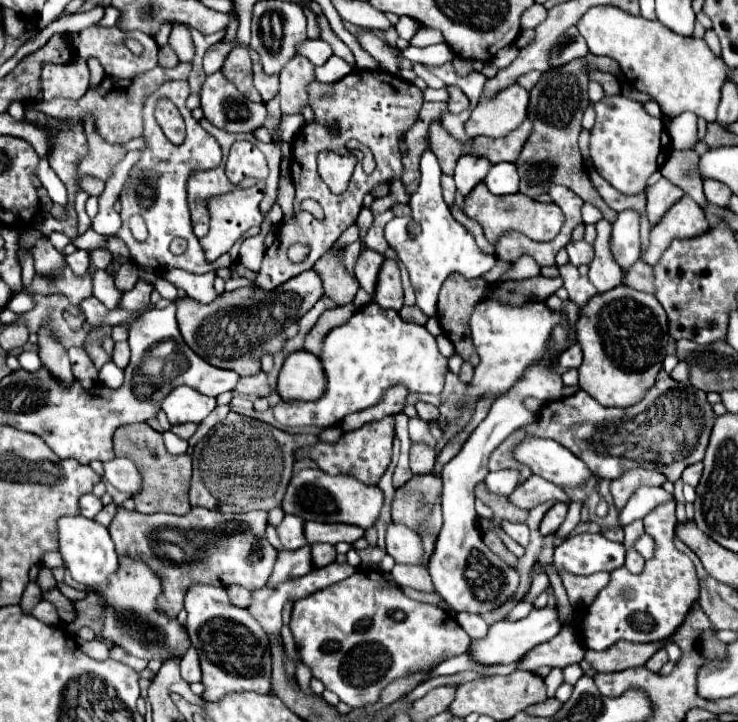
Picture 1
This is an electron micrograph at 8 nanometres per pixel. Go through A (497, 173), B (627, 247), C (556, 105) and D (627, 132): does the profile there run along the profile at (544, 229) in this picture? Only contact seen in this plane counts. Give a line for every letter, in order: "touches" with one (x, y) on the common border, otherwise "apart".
A: touches (497, 195)
B: apart
C: touches (526, 195)
D: apart

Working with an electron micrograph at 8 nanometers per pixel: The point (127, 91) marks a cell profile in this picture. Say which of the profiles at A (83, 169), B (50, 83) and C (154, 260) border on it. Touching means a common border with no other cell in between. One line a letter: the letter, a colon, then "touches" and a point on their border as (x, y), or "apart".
A: touches (97, 131)
B: touches (66, 98)
C: touches (149, 95)

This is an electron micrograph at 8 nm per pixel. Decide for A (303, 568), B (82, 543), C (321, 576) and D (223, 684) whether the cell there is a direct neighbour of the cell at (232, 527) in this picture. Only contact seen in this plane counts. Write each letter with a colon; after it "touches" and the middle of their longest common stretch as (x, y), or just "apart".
A: touches (273, 567)
B: touches (112, 541)
C: touches (259, 587)
D: touches (200, 583)

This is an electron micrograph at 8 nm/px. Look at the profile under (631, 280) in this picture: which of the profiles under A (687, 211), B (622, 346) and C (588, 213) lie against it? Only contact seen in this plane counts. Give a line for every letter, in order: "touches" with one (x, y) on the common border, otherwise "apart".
A: touches (646, 262)
B: touches (637, 289)
C: apart

